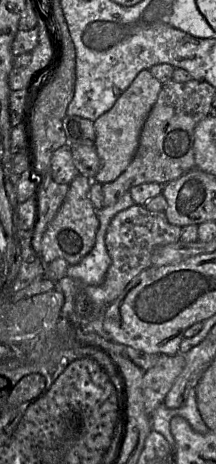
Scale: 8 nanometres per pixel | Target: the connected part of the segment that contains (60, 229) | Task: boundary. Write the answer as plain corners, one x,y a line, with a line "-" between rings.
79,174
70,184
66,197
55,217
49,222
41,240
41,259
45,264
49,264
57,258
65,259
69,265
78,264
93,249
96,234
99,228
97,210
94,208
90,197
91,179

